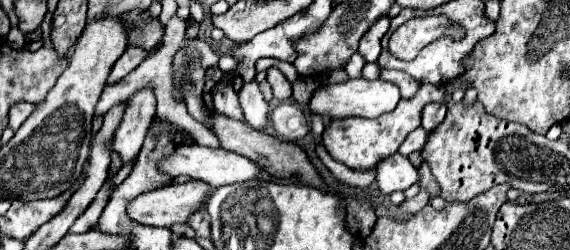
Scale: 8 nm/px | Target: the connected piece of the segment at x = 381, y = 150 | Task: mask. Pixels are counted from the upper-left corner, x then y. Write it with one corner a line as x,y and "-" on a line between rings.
422,84
414,98
400,100
400,104
396,106
394,112
382,114
382,116
372,118
372,120
360,118
360,116
352,116
352,118
344,118
344,120
332,120
324,130
324,146
326,146
326,150
330,152
330,156
334,160
340,160
340,162
344,162
346,166
350,166
354,170
368,170
380,158
392,156
398,150
398,146
404,142
404,138
420,126
422,108
428,102
446,104
444,88
442,86
432,86
432,84

